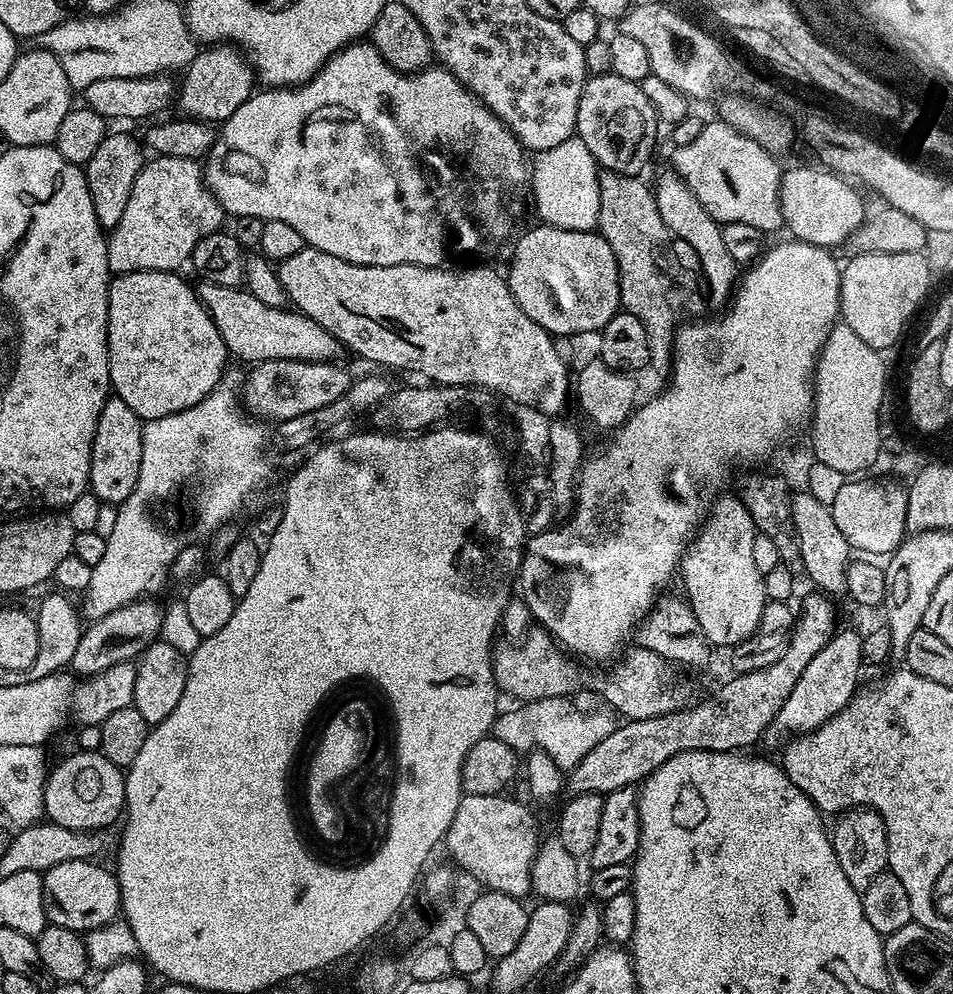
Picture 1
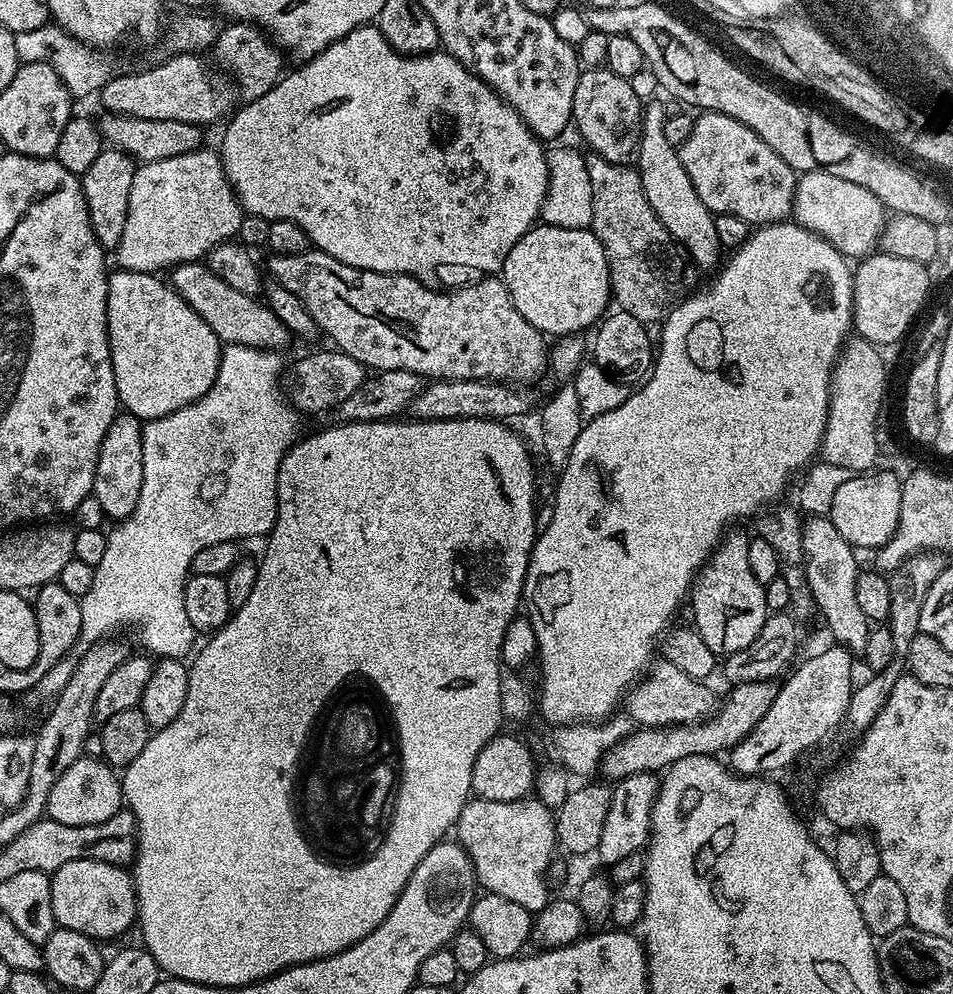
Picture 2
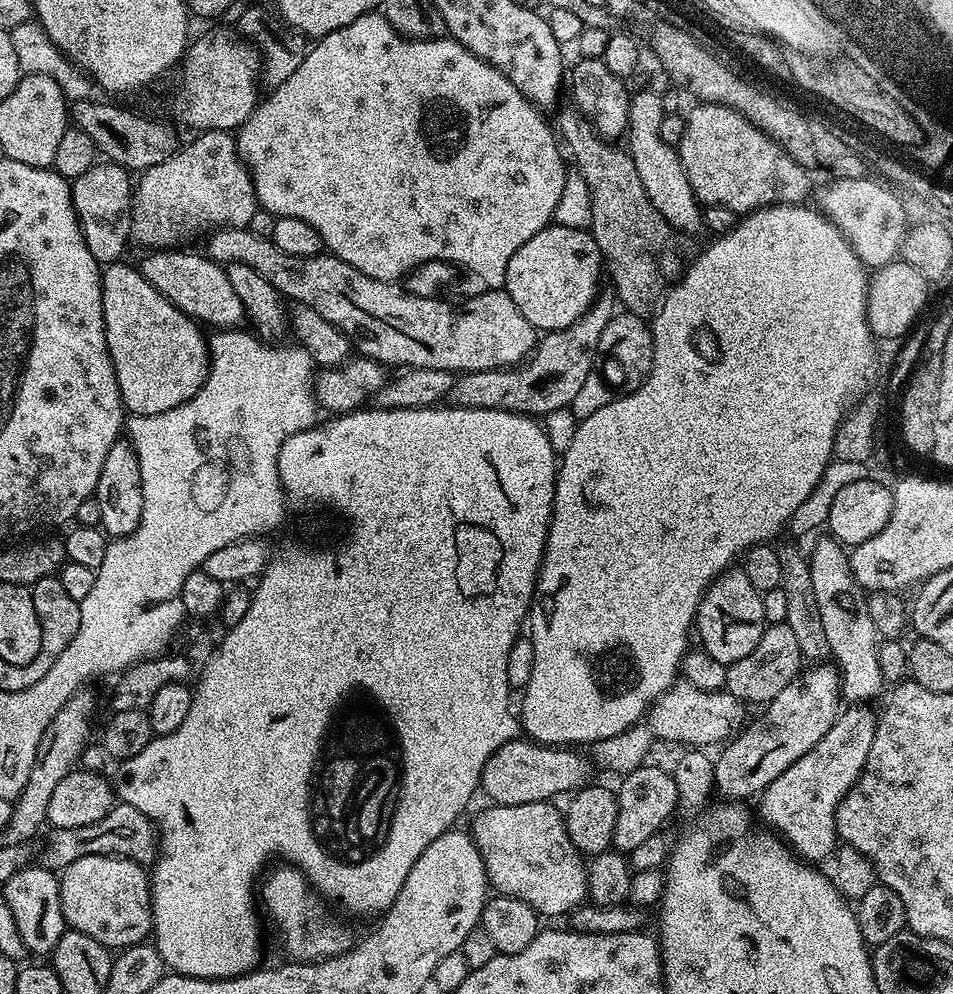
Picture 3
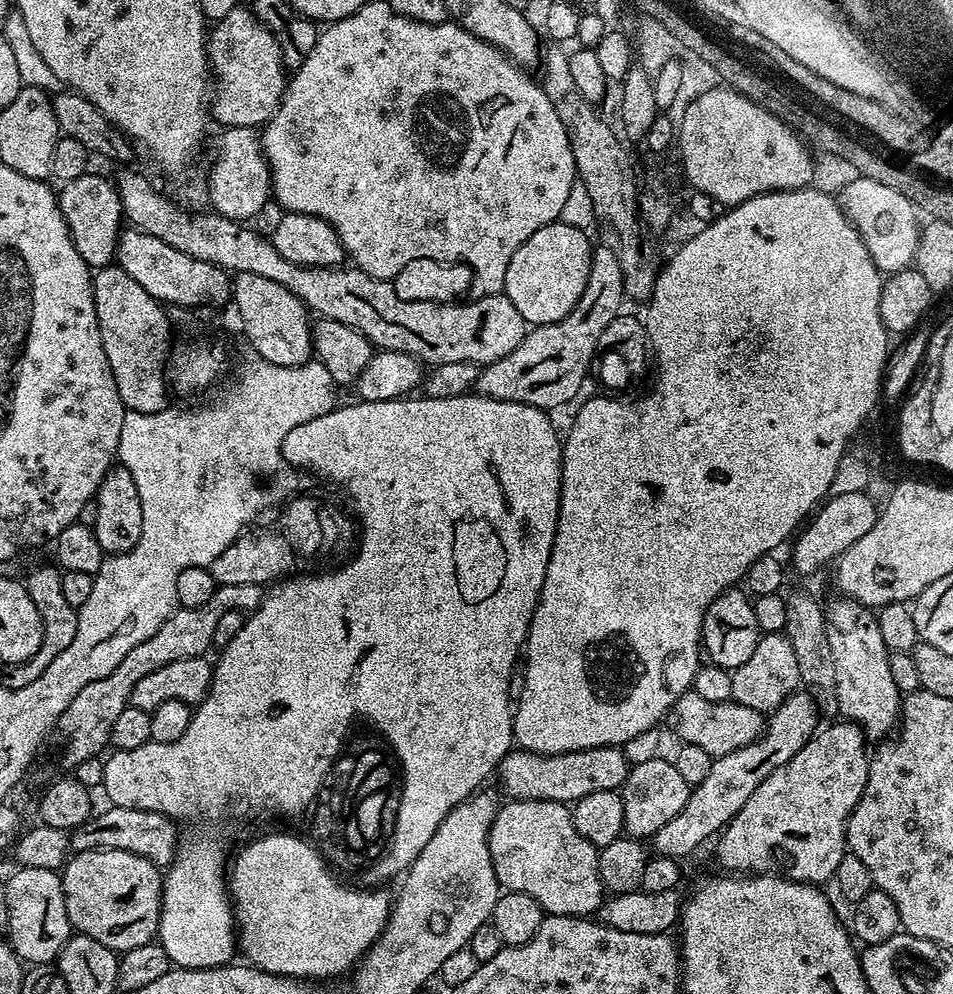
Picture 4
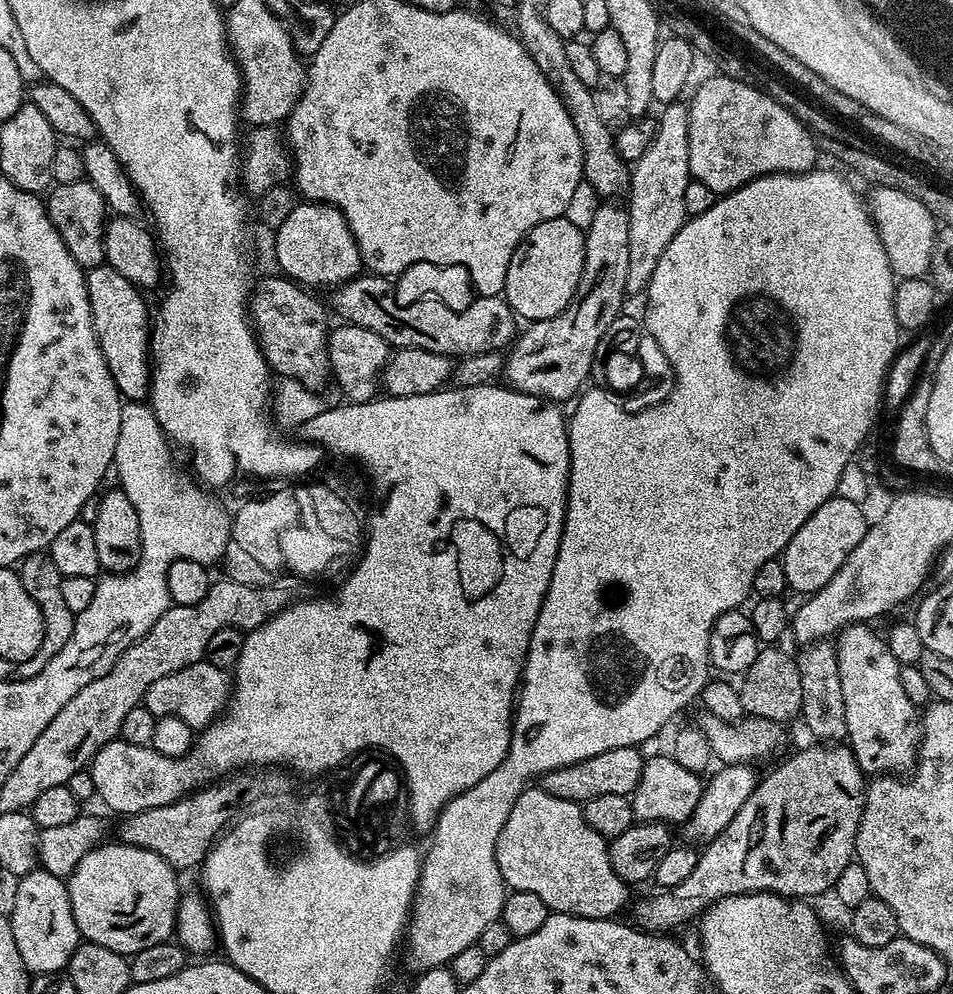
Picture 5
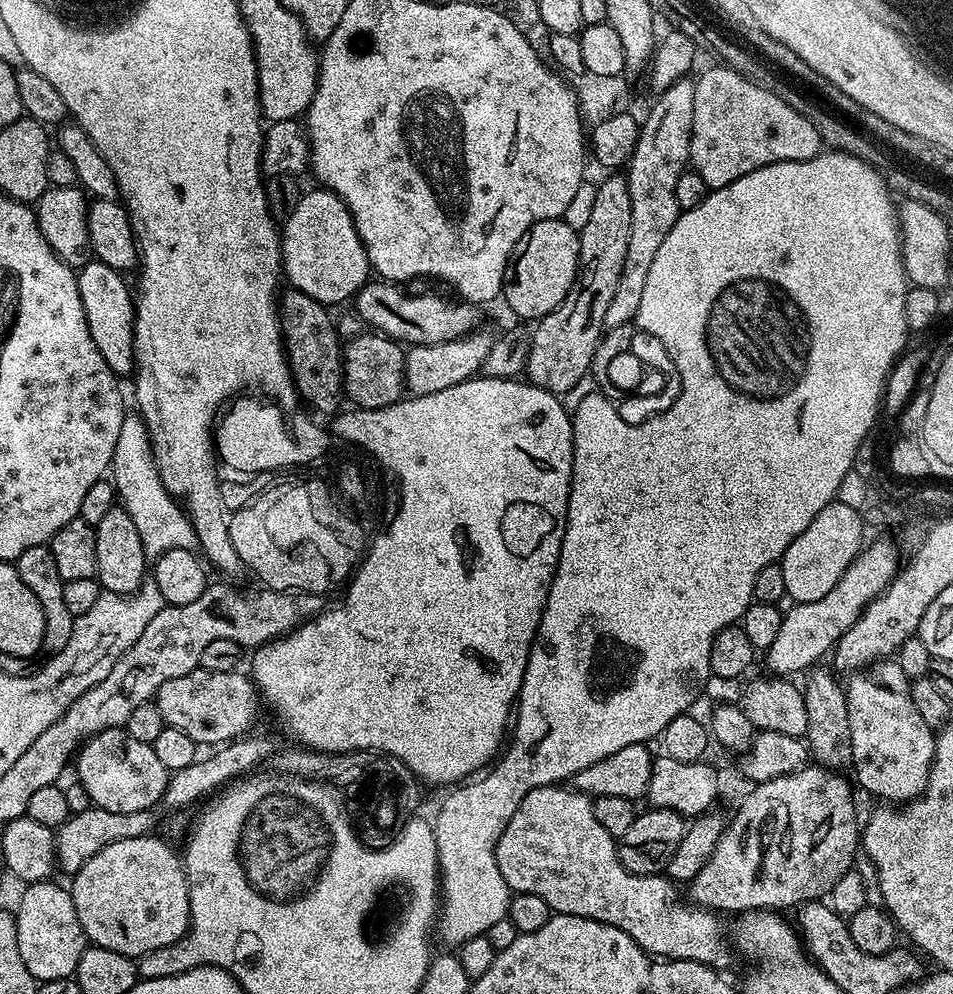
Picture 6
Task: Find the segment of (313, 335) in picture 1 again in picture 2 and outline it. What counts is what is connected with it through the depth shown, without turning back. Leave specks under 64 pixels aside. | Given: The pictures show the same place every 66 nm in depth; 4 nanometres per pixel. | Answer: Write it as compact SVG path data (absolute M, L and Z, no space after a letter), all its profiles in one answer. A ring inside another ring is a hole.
M193 262L178 264L170 272L170 283L177 294L192 307L195 312L214 330L214 334L224 344L241 344L251 348L267 348L269 350L284 350L290 341L290 334L278 318L270 311L267 304L257 297L238 294L234 286L222 282L211 270L207 263Z

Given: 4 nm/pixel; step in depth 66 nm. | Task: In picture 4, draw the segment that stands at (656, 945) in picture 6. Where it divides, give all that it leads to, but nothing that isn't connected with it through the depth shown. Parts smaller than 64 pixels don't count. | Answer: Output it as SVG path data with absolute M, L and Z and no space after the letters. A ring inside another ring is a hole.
M509 799L504 803L497 807L488 835L490 858L501 889L530 894L553 916L591 917L606 899L598 874L600 853L574 830L571 807L545 800Z

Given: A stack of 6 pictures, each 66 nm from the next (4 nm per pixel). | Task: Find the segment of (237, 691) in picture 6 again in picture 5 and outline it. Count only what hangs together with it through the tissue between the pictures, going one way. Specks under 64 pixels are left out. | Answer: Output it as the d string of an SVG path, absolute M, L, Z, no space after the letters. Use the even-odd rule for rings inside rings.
M202 659L188 668L174 670L174 674L166 674L166 678L158 678L150 690L146 690L142 707L150 710L156 717L173 716L182 718L193 730L203 730L213 724L217 716L223 713L230 699L230 676L227 671Z

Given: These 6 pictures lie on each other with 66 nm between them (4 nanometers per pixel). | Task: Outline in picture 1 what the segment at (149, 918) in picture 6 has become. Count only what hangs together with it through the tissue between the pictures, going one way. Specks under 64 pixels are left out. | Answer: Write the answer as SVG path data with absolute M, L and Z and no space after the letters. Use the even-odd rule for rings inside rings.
M91 860L58 862L58 866L54 866L49 872L43 873L44 889L42 890L42 898L44 899L44 913L49 924L87 934L93 932L95 928L105 928L121 915L120 883L116 881L116 873L109 869L107 872L100 864L103 863Z

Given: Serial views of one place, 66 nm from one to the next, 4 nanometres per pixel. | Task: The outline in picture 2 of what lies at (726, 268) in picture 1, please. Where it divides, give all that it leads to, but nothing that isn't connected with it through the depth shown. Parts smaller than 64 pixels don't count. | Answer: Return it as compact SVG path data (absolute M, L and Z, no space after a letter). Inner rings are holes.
M648 102L643 105L640 121L640 151L637 152L634 161L634 167L642 178L642 190L646 190L646 202L650 202L662 226L666 226L668 233L687 253L690 260L692 255L692 260L698 267L715 269L722 260L716 216L706 206L706 202L698 198L698 190L694 182L690 182L690 174L686 174L686 166L682 166L678 148L670 145L666 138L664 125L666 111L664 112L662 105L654 103Z

